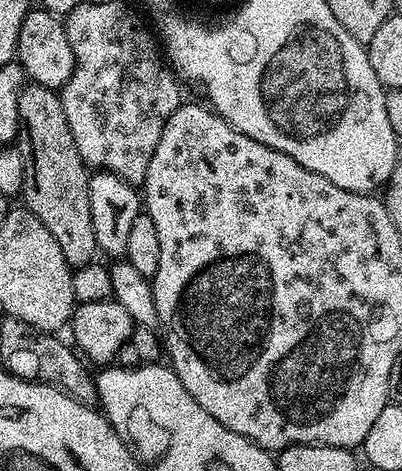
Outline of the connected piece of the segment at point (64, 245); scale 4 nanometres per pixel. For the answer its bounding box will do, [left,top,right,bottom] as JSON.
[18,83,98,269]

